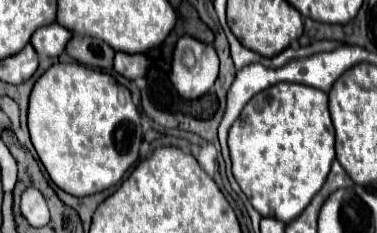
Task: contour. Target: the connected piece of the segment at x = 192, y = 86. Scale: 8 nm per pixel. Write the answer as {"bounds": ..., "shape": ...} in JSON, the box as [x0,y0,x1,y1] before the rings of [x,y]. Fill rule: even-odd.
{"bounds":[171,35,219,99],"shape":[[[189,35],[181,37],[175,43],[173,49],[173,61],[171,61],[171,83],[177,89],[177,93],[185,99],[199,99],[201,95],[205,95],[215,79],[217,79],[217,69],[219,69],[219,59],[217,53],[213,49],[213,45],[201,43]],[[183,49],[193,49],[195,53],[195,67],[187,69],[181,65],[181,53]]]}

